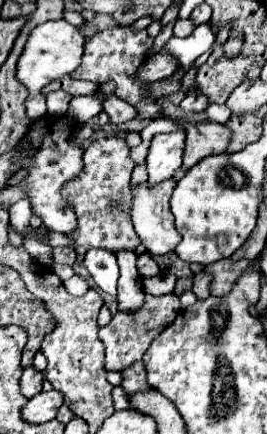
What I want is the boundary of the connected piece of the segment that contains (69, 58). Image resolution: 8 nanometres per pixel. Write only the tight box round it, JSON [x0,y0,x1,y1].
[16,19,86,121]

